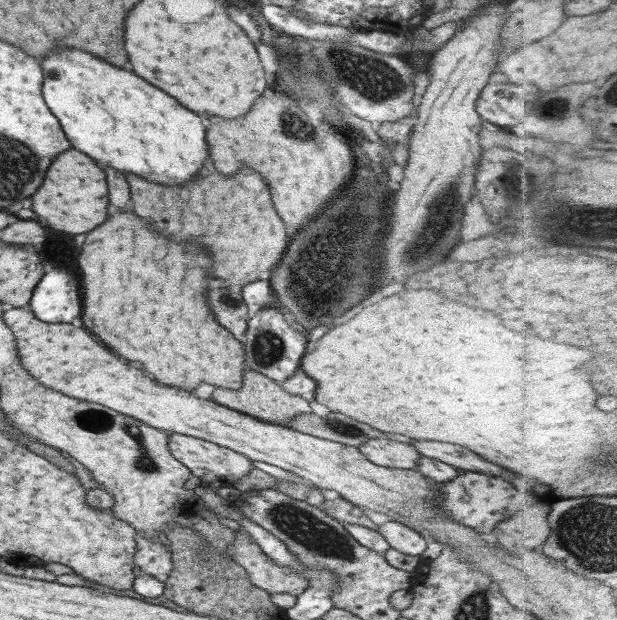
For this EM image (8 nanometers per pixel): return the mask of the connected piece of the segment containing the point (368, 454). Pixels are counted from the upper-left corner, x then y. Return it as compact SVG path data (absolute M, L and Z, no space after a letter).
M382 436L366 440L358 448L370 462L392 468L416 469L421 457L414 445Z

